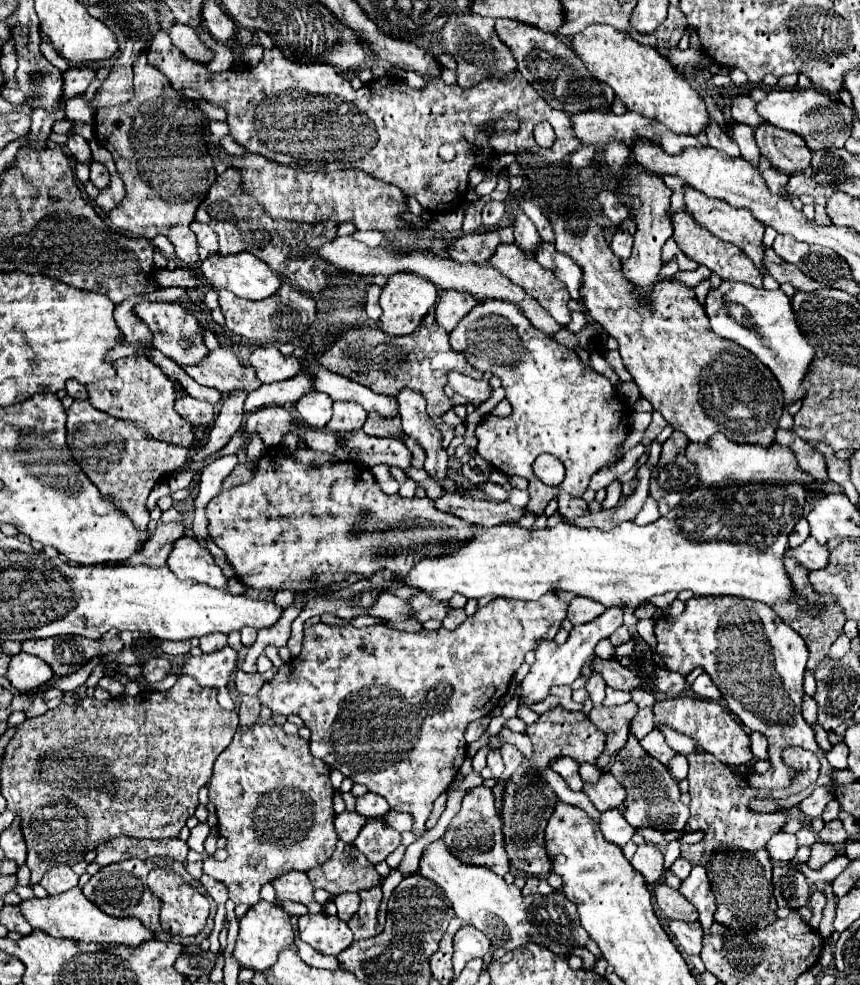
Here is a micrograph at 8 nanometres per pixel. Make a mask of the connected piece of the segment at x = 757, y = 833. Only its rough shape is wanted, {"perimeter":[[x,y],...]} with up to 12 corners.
{"perimeter":[[698,744],[688,754],[690,820],[716,852],[680,852],[708,872],[714,918],[776,920],[766,842],[786,812],[754,814],[748,778]]}

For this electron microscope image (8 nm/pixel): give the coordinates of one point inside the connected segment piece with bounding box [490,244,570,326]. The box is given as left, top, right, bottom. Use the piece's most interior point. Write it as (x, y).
(509, 259)

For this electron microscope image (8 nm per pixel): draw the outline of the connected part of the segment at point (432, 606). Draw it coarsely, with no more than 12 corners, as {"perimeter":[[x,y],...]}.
{"perimeter":[[424,594],[412,596],[410,616],[418,622],[444,620],[448,602],[430,602]]}

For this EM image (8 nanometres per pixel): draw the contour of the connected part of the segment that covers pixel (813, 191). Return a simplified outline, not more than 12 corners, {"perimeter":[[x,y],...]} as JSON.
{"perimeter":[[794,174],[786,186],[788,196],[812,198],[834,194],[832,186],[818,184],[812,176]]}

